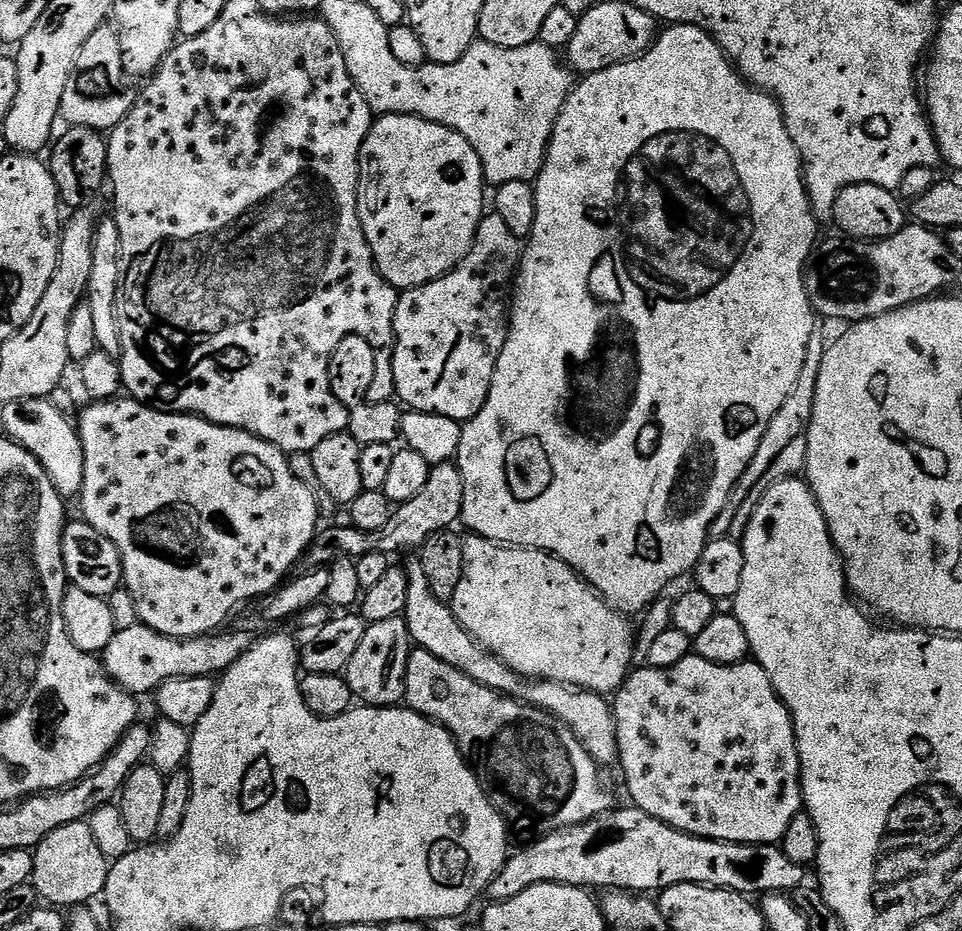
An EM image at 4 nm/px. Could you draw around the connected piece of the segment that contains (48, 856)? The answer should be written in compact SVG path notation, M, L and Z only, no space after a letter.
M75 820L66 826L58 826L42 843L37 844L32 852L32 879L37 897L52 906L72 904L84 906L101 895L106 886L106 878L110 862L98 850L98 842L94 842L94 834L90 834L90 826L82 820Z

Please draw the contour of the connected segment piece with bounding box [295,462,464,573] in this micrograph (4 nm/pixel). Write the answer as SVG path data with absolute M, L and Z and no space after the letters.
M454 462L434 464L430 470L430 478L426 478L426 486L422 486L419 494L414 494L410 502L399 505L393 511L390 522L386 522L383 530L358 530L351 526L345 528L328 528L317 531L312 539L312 545L307 553L295 566L297 573L311 572L313 568L331 565L332 561L341 554L348 558L355 558L371 552L404 552L407 548L419 549L421 544L430 538L430 534L438 534L451 529L452 524L461 519L464 510L464 479L460 468Z

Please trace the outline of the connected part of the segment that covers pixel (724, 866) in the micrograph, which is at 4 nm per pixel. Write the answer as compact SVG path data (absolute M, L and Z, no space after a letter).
M635 806L613 807L590 818L585 824L575 824L557 832L541 835L540 840L525 846L521 852L513 851L502 870L492 879L490 896L493 901L509 900L522 890L539 884L569 884L575 888L597 890L623 890L633 894L659 894L665 888L679 884L705 884L708 888L729 888L749 898L761 894L790 894L805 883L805 865L792 862L780 844L743 844L722 842L679 832L666 822L646 814Z

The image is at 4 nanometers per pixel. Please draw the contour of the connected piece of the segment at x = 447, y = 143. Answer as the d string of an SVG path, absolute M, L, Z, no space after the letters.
M380 116L366 134L366 142L362 142L360 147L360 185L356 191L356 213L362 230L366 234L366 242L372 251L376 268L385 282L397 290L407 290L429 284L442 278L447 272L453 272L471 252L480 220L486 215L484 188L486 189L486 181L482 162L478 154L474 154L474 146L470 146L470 142L462 138L462 134L458 134L444 124L435 124L417 116Z

